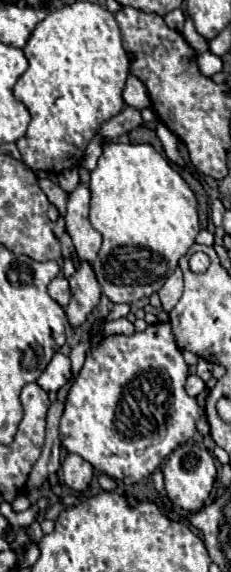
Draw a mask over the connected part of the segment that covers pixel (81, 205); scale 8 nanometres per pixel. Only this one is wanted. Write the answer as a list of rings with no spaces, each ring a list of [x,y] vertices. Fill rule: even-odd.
[[[78,185],[66,205],[66,231],[72,237],[80,261],[92,263],[98,257],[102,235],[88,221],[88,185]]]

